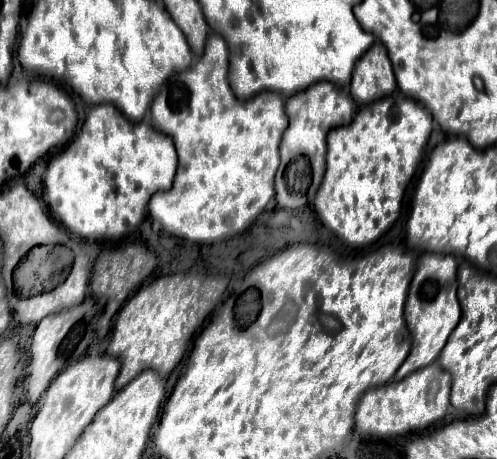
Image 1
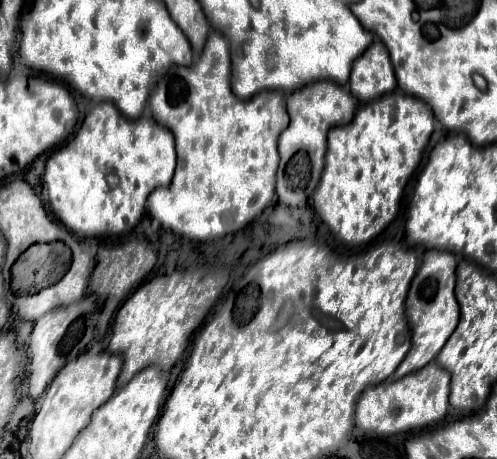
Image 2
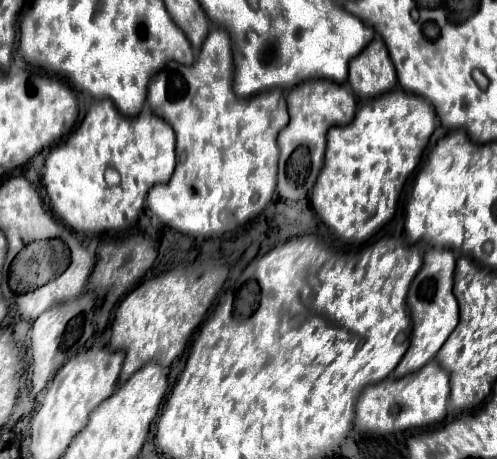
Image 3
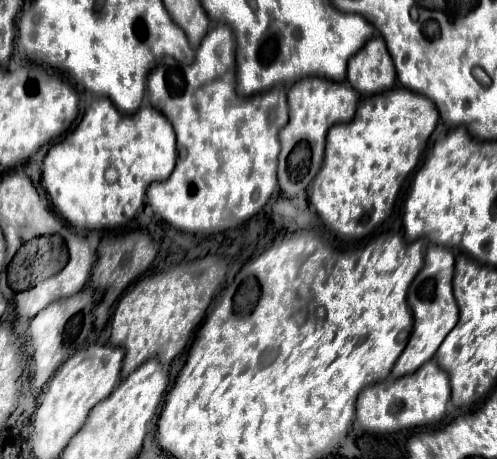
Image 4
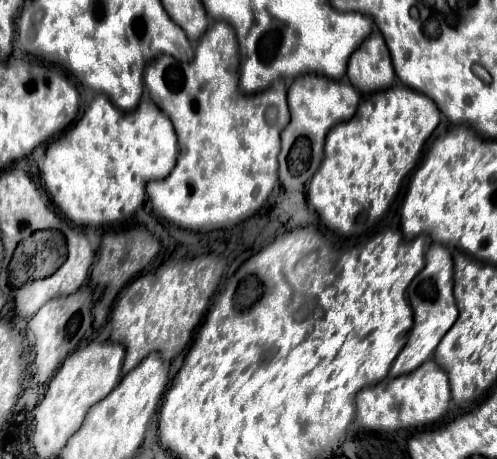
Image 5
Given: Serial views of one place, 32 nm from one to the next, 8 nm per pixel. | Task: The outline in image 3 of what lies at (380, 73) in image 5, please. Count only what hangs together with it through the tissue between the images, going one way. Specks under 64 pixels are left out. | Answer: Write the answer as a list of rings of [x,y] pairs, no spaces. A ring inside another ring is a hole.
[[[374,38],[362,54],[350,62],[350,88],[358,98],[374,98],[396,86],[396,72],[384,42]]]

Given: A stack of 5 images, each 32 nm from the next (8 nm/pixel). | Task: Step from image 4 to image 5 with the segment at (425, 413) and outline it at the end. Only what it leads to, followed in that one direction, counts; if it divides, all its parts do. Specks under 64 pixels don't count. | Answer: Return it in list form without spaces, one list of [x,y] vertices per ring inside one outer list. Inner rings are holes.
[[[428,360],[420,368],[416,368],[416,372],[386,382],[384,392],[382,382],[364,388],[356,396],[356,420],[362,428],[372,432],[394,432],[400,428],[416,428],[438,422],[446,414],[448,404],[450,404],[448,376],[434,360]]]

